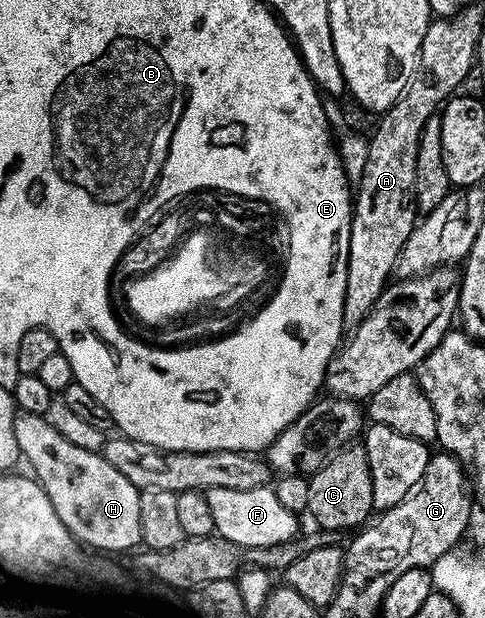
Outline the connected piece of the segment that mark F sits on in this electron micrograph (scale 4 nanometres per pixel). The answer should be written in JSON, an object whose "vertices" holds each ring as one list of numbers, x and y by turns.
{"vertices":[[215,487,206,494,211,503,211,513,217,520,216,536,222,537,245,549,262,549,272,545,282,545,298,536,298,514,287,511,279,503,272,488,251,491,230,491,227,487]]}

